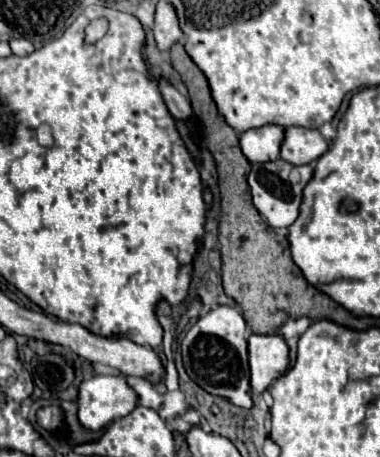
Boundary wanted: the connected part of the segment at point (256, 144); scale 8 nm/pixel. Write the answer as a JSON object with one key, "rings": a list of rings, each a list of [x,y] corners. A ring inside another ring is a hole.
{"rings":[[[265,125],[245,131],[241,135],[241,151],[251,163],[267,163],[279,159],[281,143],[285,139],[285,127]]]}

